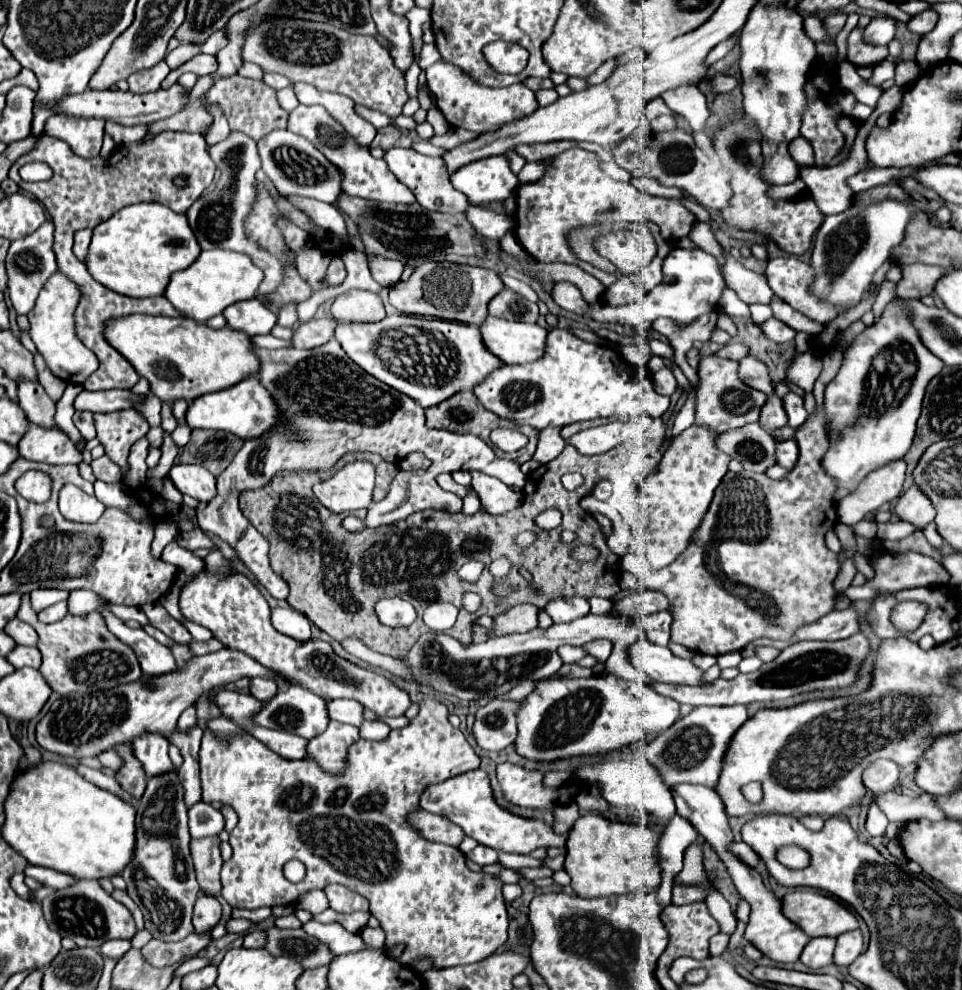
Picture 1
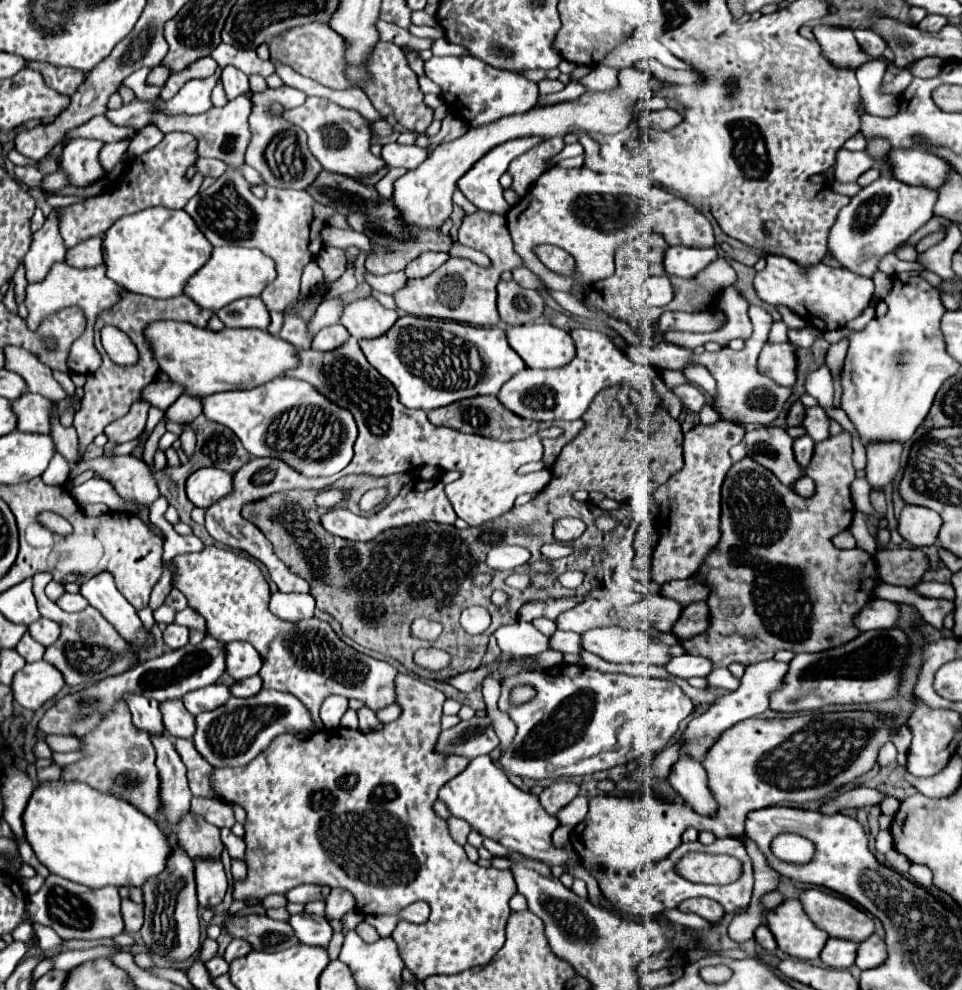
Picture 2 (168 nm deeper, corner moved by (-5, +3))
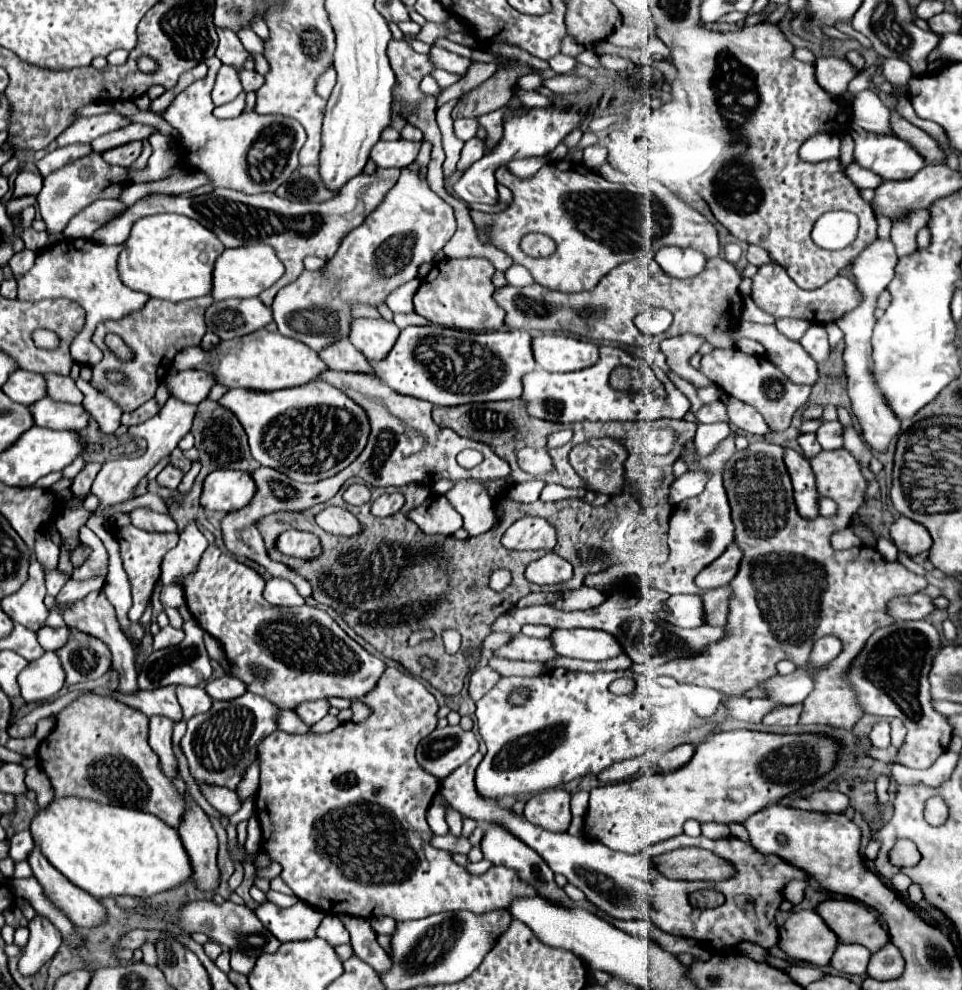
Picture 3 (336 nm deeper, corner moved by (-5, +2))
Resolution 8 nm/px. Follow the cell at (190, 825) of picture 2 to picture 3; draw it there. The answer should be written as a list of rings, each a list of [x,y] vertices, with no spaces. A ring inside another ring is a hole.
[[[86,693],[74,699],[66,709],[58,713],[58,721],[52,733],[38,747],[38,763],[52,783],[54,797],[80,797],[102,805],[136,809],[160,817],[170,827],[178,827],[184,805],[174,789],[170,789],[168,777],[158,765],[158,755],[146,741],[146,721],[148,717],[142,717],[142,713],[138,713],[136,709],[122,705],[120,701],[110,701],[108,697]]]

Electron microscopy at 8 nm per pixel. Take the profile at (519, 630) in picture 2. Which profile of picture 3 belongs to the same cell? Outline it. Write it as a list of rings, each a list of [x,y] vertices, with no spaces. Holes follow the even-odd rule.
[[[490,633],[480,643],[480,649],[496,649],[498,645],[502,645],[502,641],[510,641],[510,635],[506,635],[506,633]]]

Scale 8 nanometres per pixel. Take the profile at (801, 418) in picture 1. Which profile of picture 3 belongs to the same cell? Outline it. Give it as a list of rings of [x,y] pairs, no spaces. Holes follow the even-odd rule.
[[[826,421],[820,429],[818,429],[818,441],[822,445],[822,449],[826,451],[834,451],[834,449],[840,449],[844,447],[844,439],[842,439],[842,433],[844,433],[844,427],[838,423],[838,421]]]

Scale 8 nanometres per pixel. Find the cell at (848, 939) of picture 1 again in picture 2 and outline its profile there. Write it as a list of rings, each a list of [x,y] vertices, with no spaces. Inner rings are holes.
[[[876,934],[868,936],[866,940],[862,940],[858,944],[858,952],[856,952],[856,966],[860,970],[866,968],[874,968],[878,964],[882,964],[886,960],[886,946],[884,940]]]

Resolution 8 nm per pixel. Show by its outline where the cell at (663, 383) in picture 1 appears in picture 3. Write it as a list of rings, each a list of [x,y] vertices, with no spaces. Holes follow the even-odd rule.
[[[710,403],[710,405],[704,405],[704,407],[696,413],[696,419],[698,419],[698,423],[718,423],[718,421],[730,423],[724,403]]]

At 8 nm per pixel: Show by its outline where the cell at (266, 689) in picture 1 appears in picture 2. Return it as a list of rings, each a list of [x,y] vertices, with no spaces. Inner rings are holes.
[[[250,676],[246,680],[236,682],[230,690],[232,690],[232,696],[240,696],[240,698],[256,696],[262,690],[262,678],[260,676]]]

